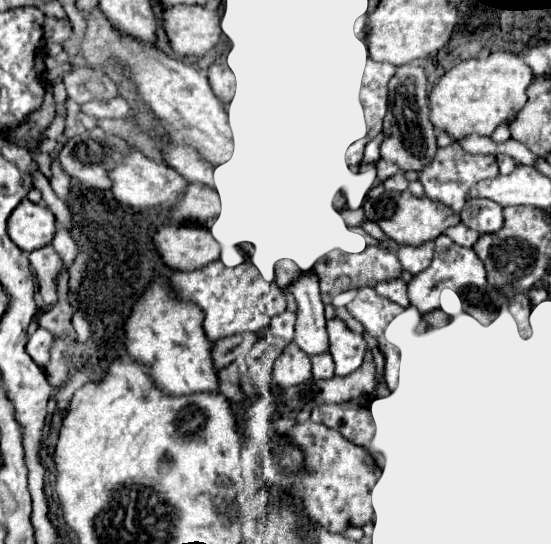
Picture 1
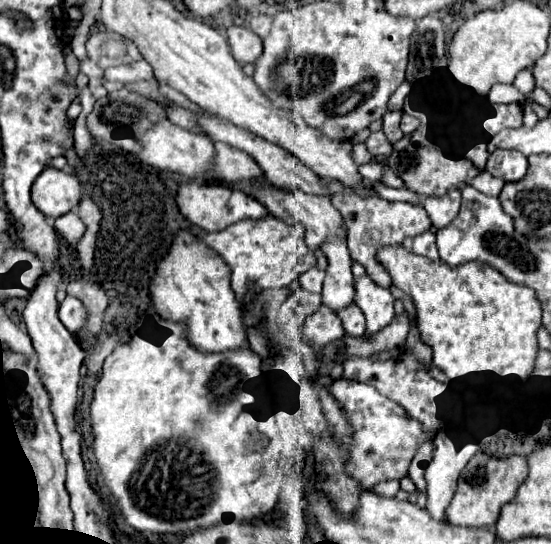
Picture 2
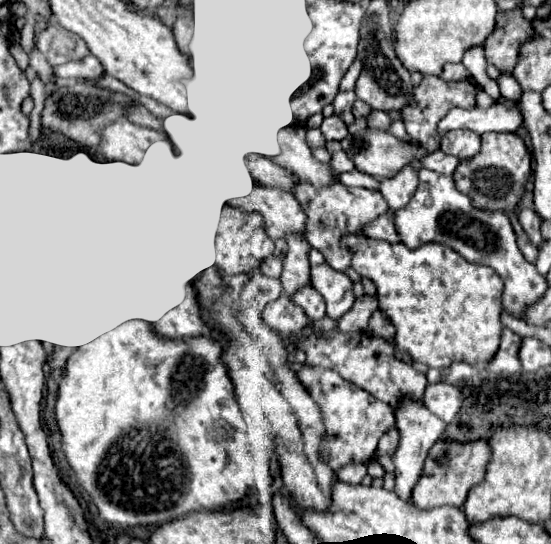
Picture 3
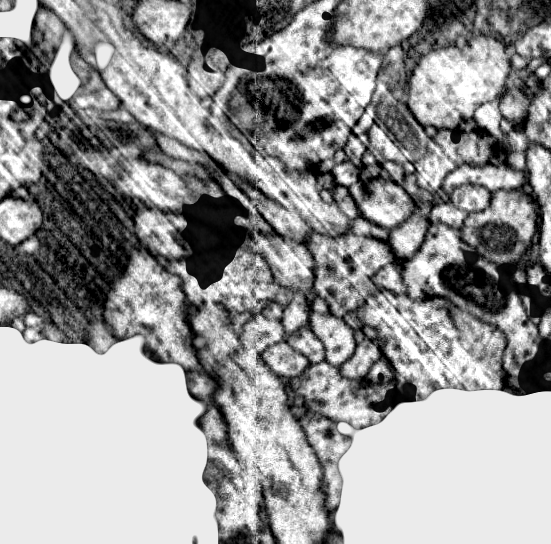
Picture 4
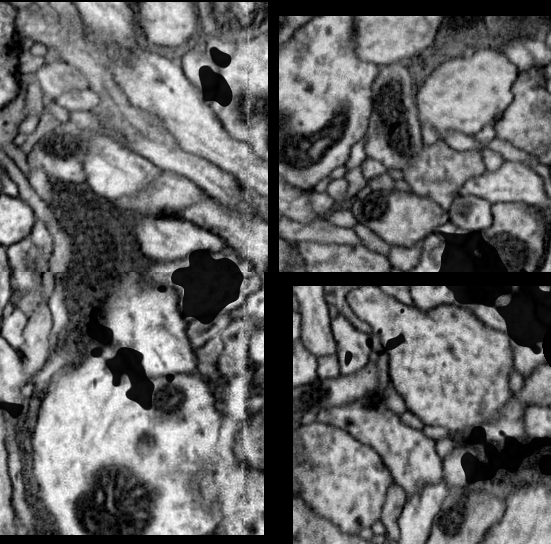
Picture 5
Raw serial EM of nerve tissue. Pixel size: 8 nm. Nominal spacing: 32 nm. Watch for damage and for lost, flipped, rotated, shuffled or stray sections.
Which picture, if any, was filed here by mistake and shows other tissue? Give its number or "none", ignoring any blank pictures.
none

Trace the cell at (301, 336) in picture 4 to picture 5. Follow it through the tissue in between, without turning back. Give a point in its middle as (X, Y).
(328, 369)

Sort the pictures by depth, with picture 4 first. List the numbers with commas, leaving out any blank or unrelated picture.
4, 3, 2, 1, 5

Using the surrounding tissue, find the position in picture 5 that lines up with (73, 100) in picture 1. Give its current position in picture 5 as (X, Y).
(48, 93)

